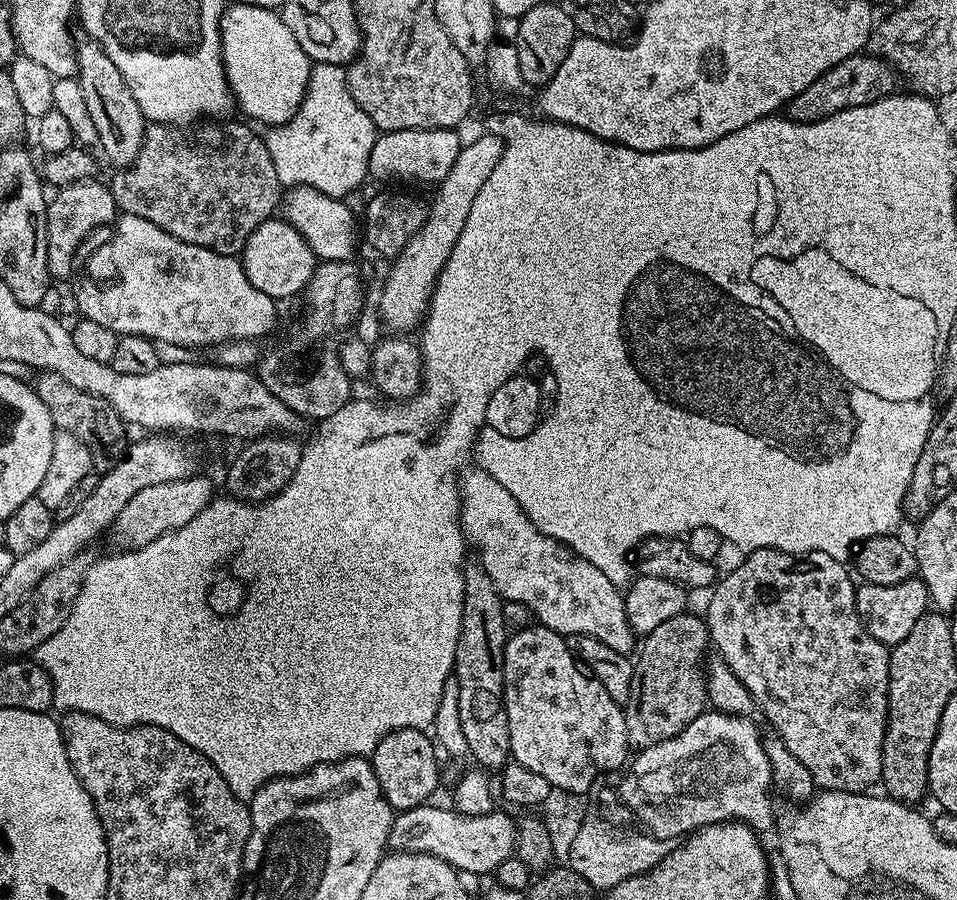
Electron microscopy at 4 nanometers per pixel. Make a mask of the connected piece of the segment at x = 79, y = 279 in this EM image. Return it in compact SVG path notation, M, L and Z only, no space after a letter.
M117 215L112 230L112 237L96 252L96 264L92 261L92 256L88 250L81 251L78 256L78 271L74 276L77 304L75 307L83 319L93 320L100 323L101 326L110 326L110 330L114 330L119 337L145 336L147 340L159 342L161 345L177 344L180 348L209 347L208 349L211 349L213 346L224 344L228 340L256 340L261 338L260 336L266 335L275 326L277 301L273 300L271 296L262 294L262 290L254 290L254 286L250 286L250 278L246 278L244 268L240 265L237 257L223 256L215 252L213 248L203 248L202 246L194 246L190 242L182 242L178 238L174 238L174 234L166 234L166 230L162 230L162 226L154 226L154 222L146 222L146 218L138 218L137 216Z

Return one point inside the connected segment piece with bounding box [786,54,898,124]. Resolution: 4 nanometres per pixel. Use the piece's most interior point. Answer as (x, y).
(862, 79)

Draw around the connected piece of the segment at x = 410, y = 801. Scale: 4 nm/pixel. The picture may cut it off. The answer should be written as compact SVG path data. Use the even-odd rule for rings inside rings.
M419 728L394 730L378 742L370 757L372 769L382 786L386 802L394 810L417 808L433 799L436 787L440 784L440 764L436 761L437 745L427 731Z

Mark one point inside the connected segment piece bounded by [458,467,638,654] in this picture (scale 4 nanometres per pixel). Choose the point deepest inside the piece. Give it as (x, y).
(571, 596)

